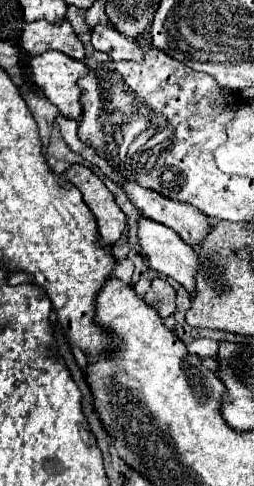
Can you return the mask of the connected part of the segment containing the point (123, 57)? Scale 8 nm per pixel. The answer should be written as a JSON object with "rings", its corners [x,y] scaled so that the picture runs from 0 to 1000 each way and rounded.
{"rings":[[[382,51],[358,64],[358,88],[382,105],[421,109],[445,126],[563,126],[563,105],[539,84],[492,80],[429,51]]]}

